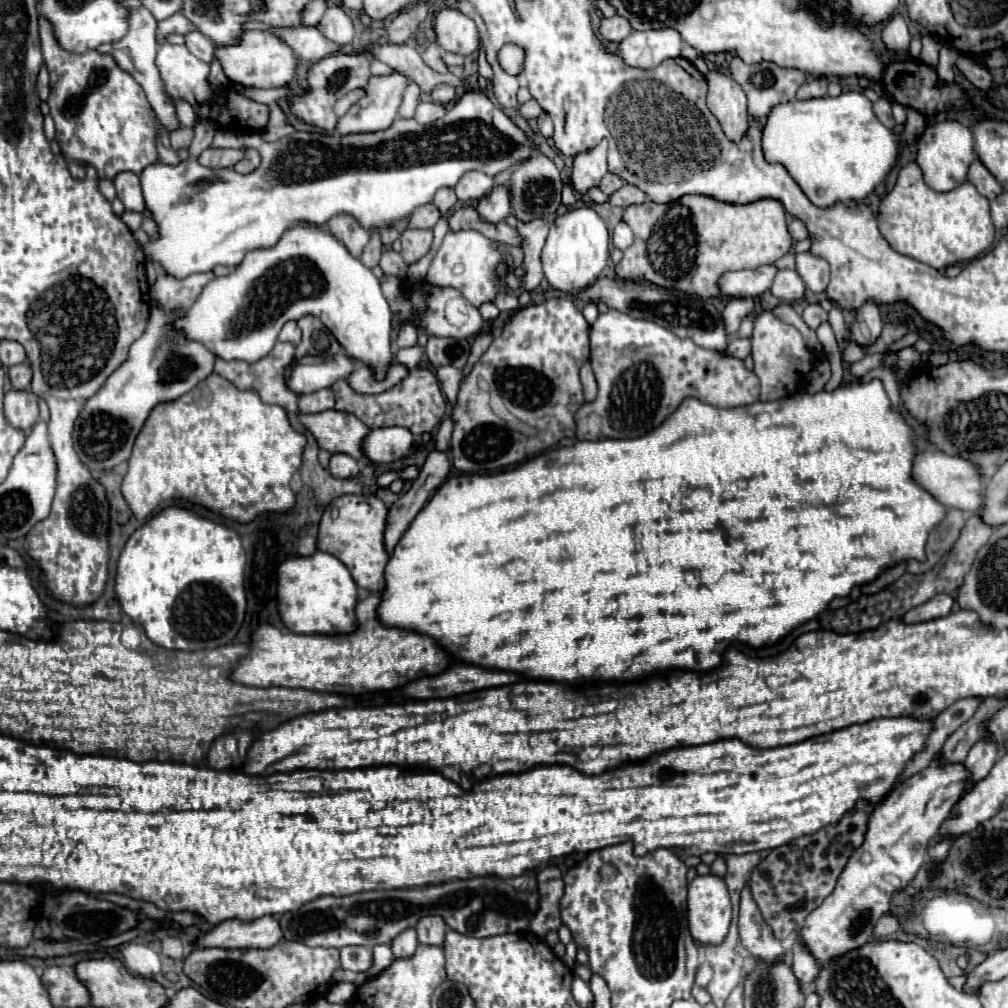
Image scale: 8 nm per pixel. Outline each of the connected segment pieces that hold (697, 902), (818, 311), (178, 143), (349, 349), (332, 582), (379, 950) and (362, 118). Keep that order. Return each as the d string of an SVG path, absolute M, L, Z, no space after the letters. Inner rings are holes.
M697 875L689 883L689 899L687 899L687 921L689 933L699 945L719 945L723 943L729 923L731 923L731 901L725 887L725 881L715 875Z
M807 305L805 311L803 311L803 321L811 327L811 329L817 329L819 323L827 321L827 313L821 309L821 305Z
M189 129L189 131L177 131L177 133L171 133L169 137L171 137L171 147L173 147L175 151L179 151L179 149L189 149L191 139L193 139L193 131L191 131L191 129Z
M299 225L297 229L289 229L285 237L273 249L257 249L247 253L239 267L235 267L225 277L215 277L209 281L199 295L199 299L187 309L185 321L177 321L177 329L185 331L189 339L205 345L215 357L225 361L245 361L257 363L267 357L277 343L277 335L281 327L289 319L301 319L303 315L315 315L323 321L323 325L335 335L345 353L361 361L365 367L373 371L377 381L383 381L395 363L393 343L391 343L391 311L389 303L381 293L381 285L371 269L361 265L341 241L337 241L327 229L309 229L309 225Z
M315 551L311 557L293 557L279 565L279 615L287 629L303 635L347 635L357 629L357 585L349 569L331 553Z
M377 945L373 947L373 969L369 969L369 973L379 973L385 967L389 967L393 961L393 953L389 951L389 947Z
M401 73L389 77L371 77L365 85L367 95L353 105L337 125L341 135L351 133L375 133L391 127L397 119L397 109L405 91L407 79Z

